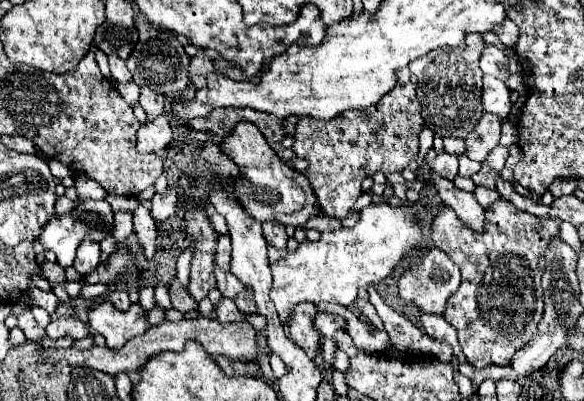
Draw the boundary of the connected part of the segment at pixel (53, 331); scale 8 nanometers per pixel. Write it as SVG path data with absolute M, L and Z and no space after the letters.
M57 318L53 320L49 326L47 326L47 336L51 340L57 340L57 338L63 338L63 336L69 336L73 340L79 340L79 338L87 338L89 336L89 326L83 324L79 318Z

